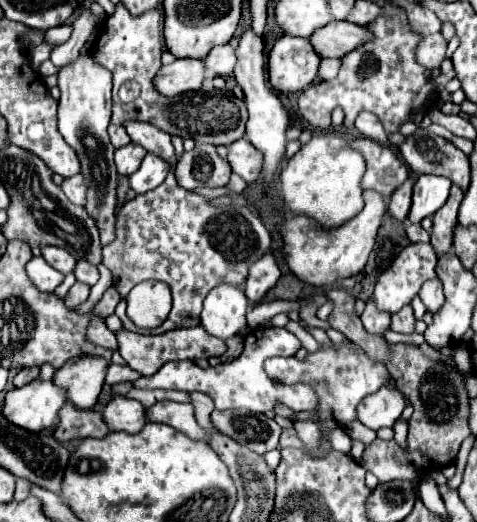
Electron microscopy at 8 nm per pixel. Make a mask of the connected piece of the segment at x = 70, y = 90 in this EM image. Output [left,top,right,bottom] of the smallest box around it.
[58,56,118,244]

